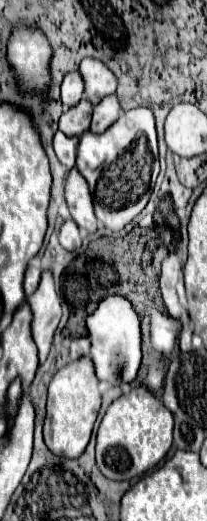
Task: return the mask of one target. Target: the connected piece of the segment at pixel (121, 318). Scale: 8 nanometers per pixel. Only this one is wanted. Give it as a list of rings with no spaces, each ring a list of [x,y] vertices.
[[[109,295],[105,297],[97,309],[87,317],[87,333],[91,339],[91,351],[89,357],[95,367],[95,375],[99,381],[107,381],[109,385],[127,385],[137,377],[139,365],[141,365],[141,319],[135,313],[129,299],[123,295]]]

